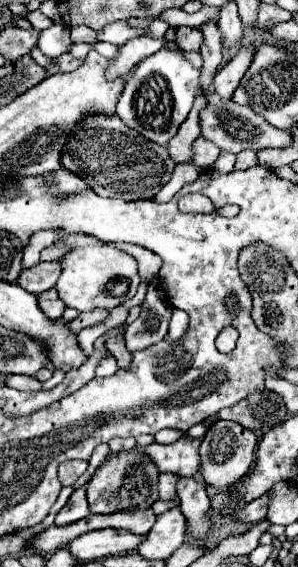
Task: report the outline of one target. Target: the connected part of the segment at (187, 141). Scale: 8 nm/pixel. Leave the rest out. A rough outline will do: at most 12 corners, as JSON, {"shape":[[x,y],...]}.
{"shape":[[198,93],[190,115],[168,141],[176,165],[192,161],[192,145],[198,125],[204,95]]}

